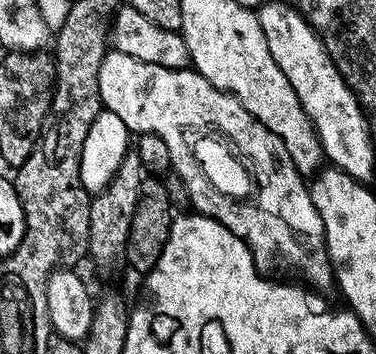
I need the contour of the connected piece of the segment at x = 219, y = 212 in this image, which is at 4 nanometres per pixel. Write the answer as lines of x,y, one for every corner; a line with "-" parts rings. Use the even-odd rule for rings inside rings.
113,51
106,54
99,69
99,93
104,110
115,113
127,125
130,133
157,134
167,143
170,151
197,151
203,139
221,139
219,131
227,125
229,131
241,131
237,135
237,145
249,149
249,155
257,161
253,165
255,189
241,193
239,215
235,217
237,195
233,195
233,205
227,197
209,193
203,181
183,181
187,185
192,210
208,219
219,221
235,237
249,246
249,252
258,271
277,273
290,267
302,275
310,288
325,293
335,283
333,266
329,264
329,254
325,244
323,217
311,201
306,176
298,171
287,145
267,125
263,125
233,95
215,89
198,71
186,69
163,69
163,65
147,65
147,61
135,61
127,53
-
213,107
215,107
215,137
213,137

